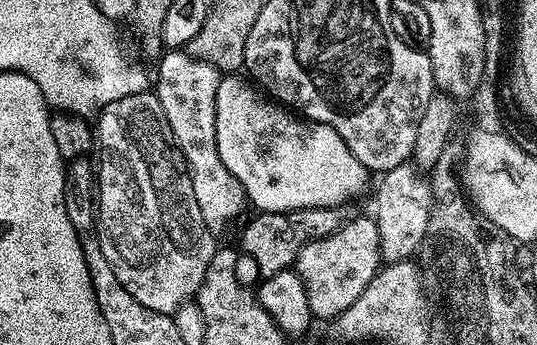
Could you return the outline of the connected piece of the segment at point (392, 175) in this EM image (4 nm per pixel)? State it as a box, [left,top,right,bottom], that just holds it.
[371,164,434,263]

